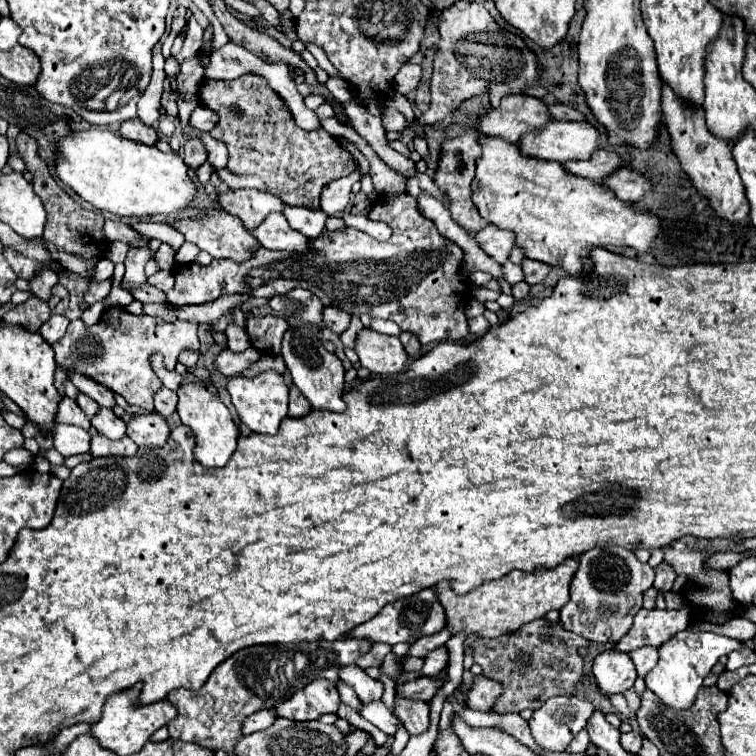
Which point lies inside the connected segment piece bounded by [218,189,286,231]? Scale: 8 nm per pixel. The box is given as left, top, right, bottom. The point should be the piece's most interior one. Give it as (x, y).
(251, 206)

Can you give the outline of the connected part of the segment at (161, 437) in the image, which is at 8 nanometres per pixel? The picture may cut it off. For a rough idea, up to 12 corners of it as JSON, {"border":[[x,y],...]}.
{"border":[[138,415],[128,435],[140,447],[162,447],[170,427],[162,415]]}

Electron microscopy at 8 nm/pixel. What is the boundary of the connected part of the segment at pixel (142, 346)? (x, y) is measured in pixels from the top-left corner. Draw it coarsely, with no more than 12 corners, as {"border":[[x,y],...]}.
{"border":[[104,309],[70,323],[56,365],[154,411],[162,381],[200,349],[196,325]]}

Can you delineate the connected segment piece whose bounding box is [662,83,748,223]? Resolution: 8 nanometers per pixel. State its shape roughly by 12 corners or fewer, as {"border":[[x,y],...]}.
{"border":[[662,83],[672,149],[720,217],[748,221],[730,143]]}

